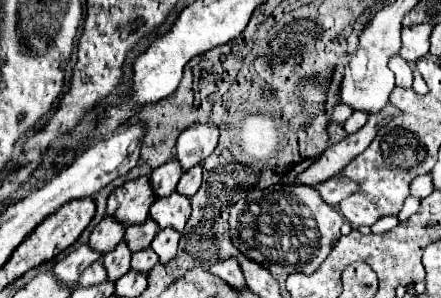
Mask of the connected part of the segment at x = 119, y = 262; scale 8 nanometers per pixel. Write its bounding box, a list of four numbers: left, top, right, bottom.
[102,242,130,282]

